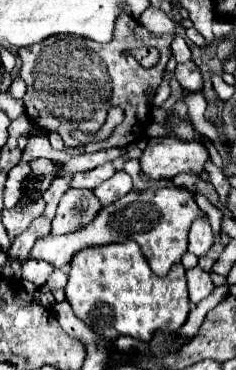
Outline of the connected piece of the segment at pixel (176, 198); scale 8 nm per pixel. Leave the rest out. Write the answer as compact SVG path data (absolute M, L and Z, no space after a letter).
M147 189L147 191L131 191L113 205L99 211L93 225L81 229L81 233L67 233L65 237L43 237L39 239L29 259L43 259L55 267L65 267L71 263L73 255L85 247L107 245L107 243L121 243L121 241L137 241L141 245L143 255L147 257L155 275L167 275L171 265L179 263L183 253L187 251L187 233L189 225L201 217L201 209L197 207L193 195L187 189Z

